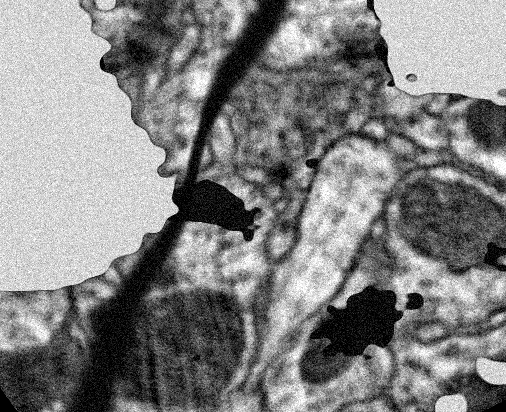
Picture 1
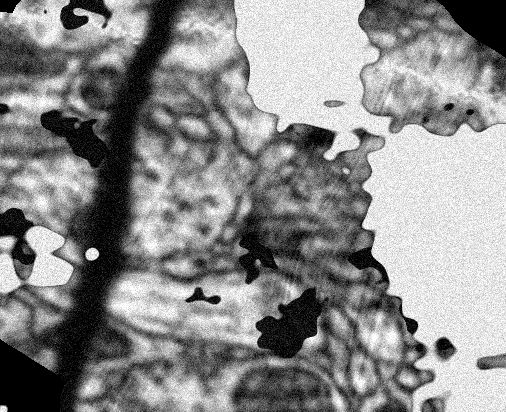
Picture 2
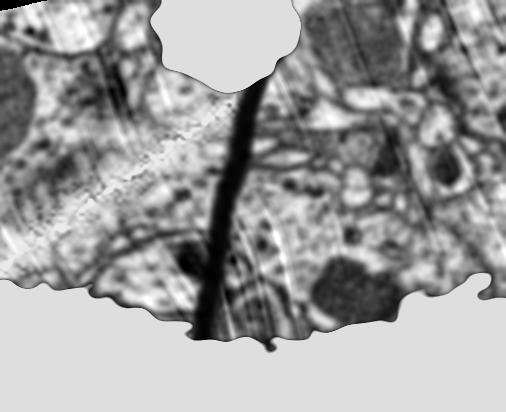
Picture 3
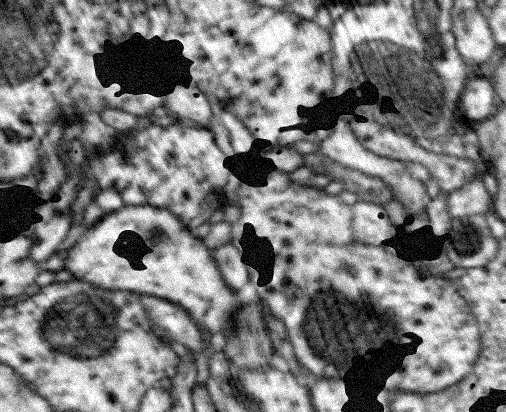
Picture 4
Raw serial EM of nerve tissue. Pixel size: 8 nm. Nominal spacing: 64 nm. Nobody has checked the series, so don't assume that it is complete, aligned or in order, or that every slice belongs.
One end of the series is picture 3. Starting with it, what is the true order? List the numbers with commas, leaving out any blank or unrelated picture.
3, 4, 1, 2

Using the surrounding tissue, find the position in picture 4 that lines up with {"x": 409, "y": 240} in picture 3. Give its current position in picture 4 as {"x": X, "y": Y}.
{"x": 408, "y": 292}

